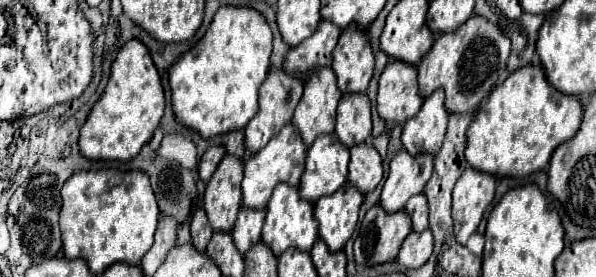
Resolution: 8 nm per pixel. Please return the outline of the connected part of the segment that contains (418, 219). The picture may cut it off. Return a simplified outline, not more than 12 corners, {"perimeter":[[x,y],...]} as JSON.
{"perimeter":[[424,193],[414,195],[404,211],[412,229],[428,227],[428,201]]}

